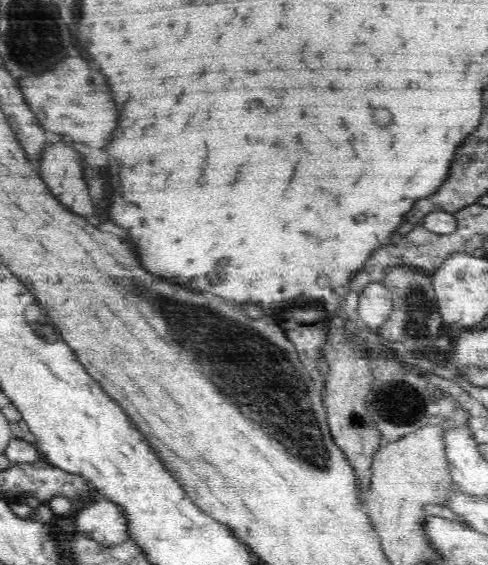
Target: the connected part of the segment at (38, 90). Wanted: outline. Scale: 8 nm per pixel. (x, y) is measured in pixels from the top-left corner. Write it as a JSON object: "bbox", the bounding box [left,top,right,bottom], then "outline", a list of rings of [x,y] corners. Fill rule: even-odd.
{"bbox":[18,58,120,148],"outline":[[[66,58],[48,72],[22,76],[18,80],[18,87],[44,130],[52,130],[66,136],[71,142],[76,140],[92,148],[104,148],[106,144],[110,144],[120,120],[120,112],[114,108],[116,104],[106,78],[84,58]],[[96,92],[100,92],[100,96],[90,96]]]}

